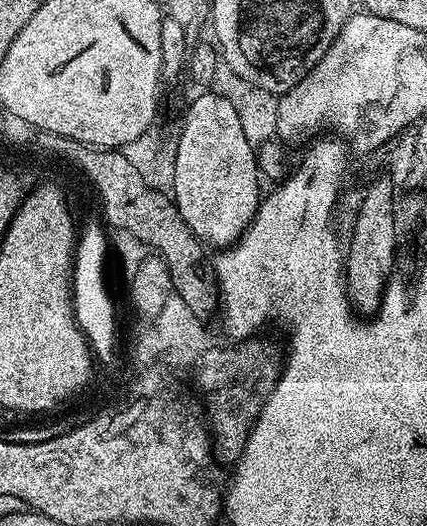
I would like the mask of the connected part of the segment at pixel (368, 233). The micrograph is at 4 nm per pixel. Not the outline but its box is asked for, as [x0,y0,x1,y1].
[347,181,397,314]

